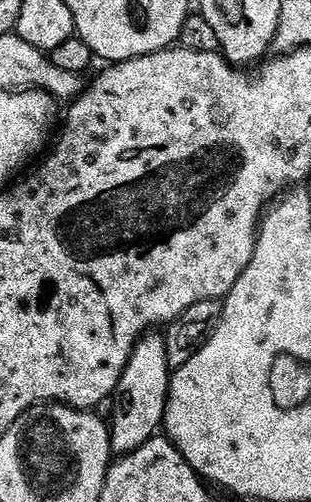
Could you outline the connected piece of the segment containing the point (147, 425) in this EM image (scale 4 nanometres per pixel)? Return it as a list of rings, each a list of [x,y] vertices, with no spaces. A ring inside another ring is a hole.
[[[149,332],[136,343],[116,385],[116,393],[110,399],[113,455],[123,456],[134,452],[161,433],[164,425],[164,409],[168,406],[169,385],[170,367],[166,360],[163,333]]]

